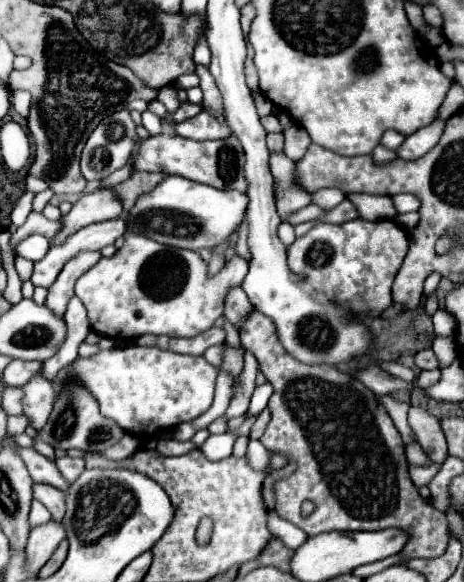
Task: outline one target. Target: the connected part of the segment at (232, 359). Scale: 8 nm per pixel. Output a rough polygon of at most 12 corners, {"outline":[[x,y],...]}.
{"outline":[[224,345],[222,369],[240,375],[244,367],[242,349]]}

